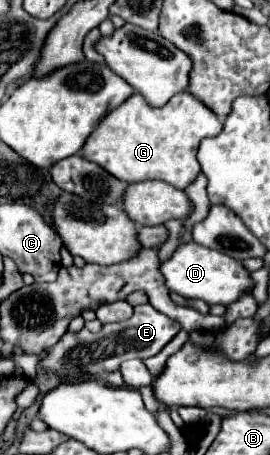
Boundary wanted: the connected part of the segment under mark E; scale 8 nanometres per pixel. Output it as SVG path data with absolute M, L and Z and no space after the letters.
M150 303L138 305L128 321L104 325L100 333L90 333L88 329L82 329L78 333L66 333L40 365L46 371L54 371L62 381L78 381L78 371L88 377L94 375L96 379L100 377L100 373L112 373L120 369L120 363L126 359L148 359L156 355L178 331L180 325L174 319L168 319L164 313L156 311Z

